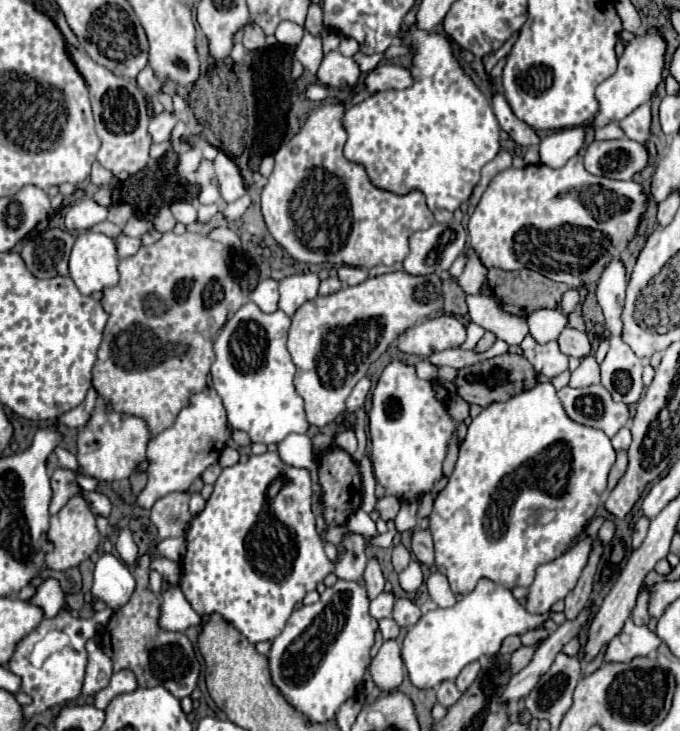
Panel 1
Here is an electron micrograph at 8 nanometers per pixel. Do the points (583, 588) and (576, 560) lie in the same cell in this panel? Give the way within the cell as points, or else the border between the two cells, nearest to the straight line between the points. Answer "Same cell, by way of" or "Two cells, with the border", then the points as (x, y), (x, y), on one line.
Two cells, with the border (564, 600), (566, 595), (574, 589), (578, 579), (582, 576), (583, 570), (587, 567), (594, 548), (594, 538)

